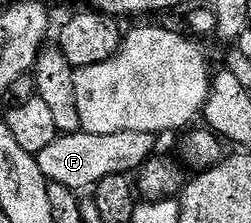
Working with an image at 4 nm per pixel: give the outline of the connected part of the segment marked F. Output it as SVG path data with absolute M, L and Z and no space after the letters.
M66 132L58 134L55 142L36 153L39 170L43 170L50 184L67 186L74 190L92 189L108 175L126 175L138 171L142 164L154 155L152 132L116 132L115 134L91 134L90 132Z

